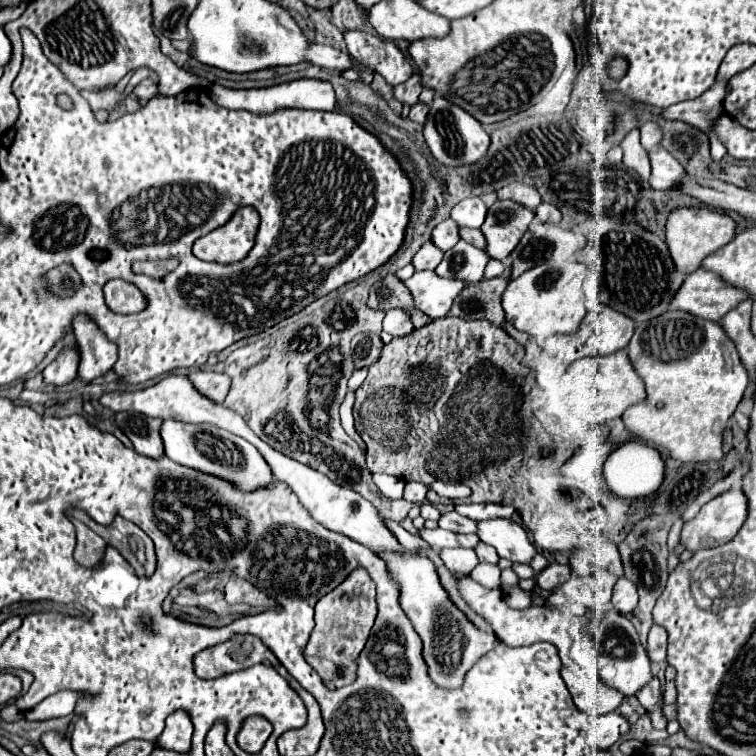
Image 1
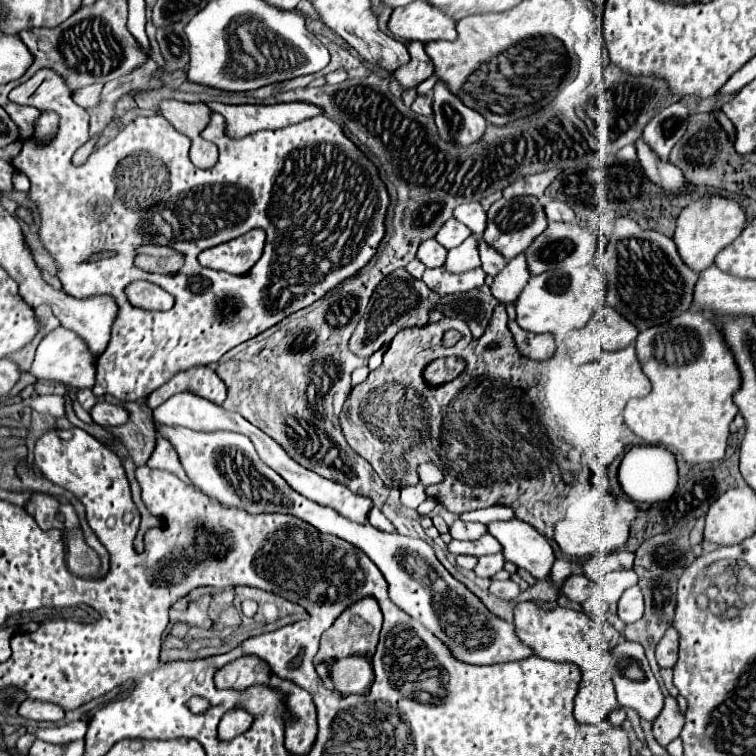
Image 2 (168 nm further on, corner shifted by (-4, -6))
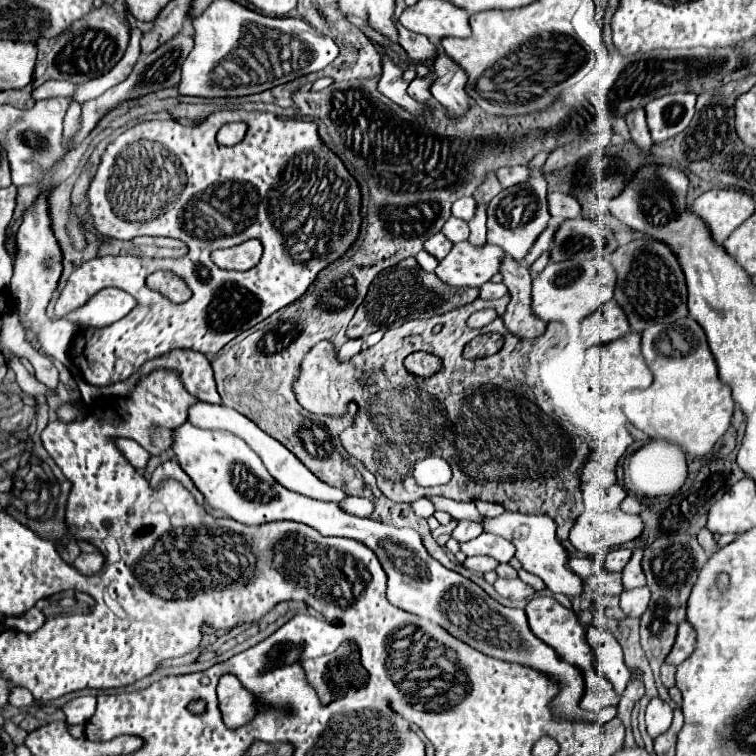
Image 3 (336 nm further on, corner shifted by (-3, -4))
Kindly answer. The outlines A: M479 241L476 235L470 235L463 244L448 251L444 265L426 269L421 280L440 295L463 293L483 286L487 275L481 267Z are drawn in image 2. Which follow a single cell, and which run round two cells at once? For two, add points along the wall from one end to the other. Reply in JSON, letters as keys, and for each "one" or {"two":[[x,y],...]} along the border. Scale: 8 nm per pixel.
{"A":{"two":[[444,265],[453,272],[480,267]]}}

